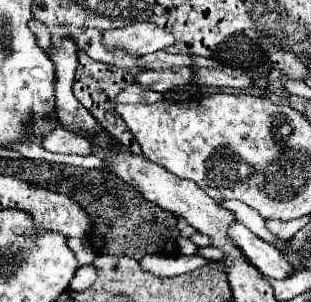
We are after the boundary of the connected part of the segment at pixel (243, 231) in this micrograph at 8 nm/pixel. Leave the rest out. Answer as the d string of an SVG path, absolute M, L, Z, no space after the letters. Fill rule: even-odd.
M233 224L229 228L229 236L235 246L241 248L241 252L247 256L251 264L259 268L261 274L267 278L289 278L293 274L293 266L283 258L283 254L271 246L269 242L257 238L251 230L247 230L243 224Z

